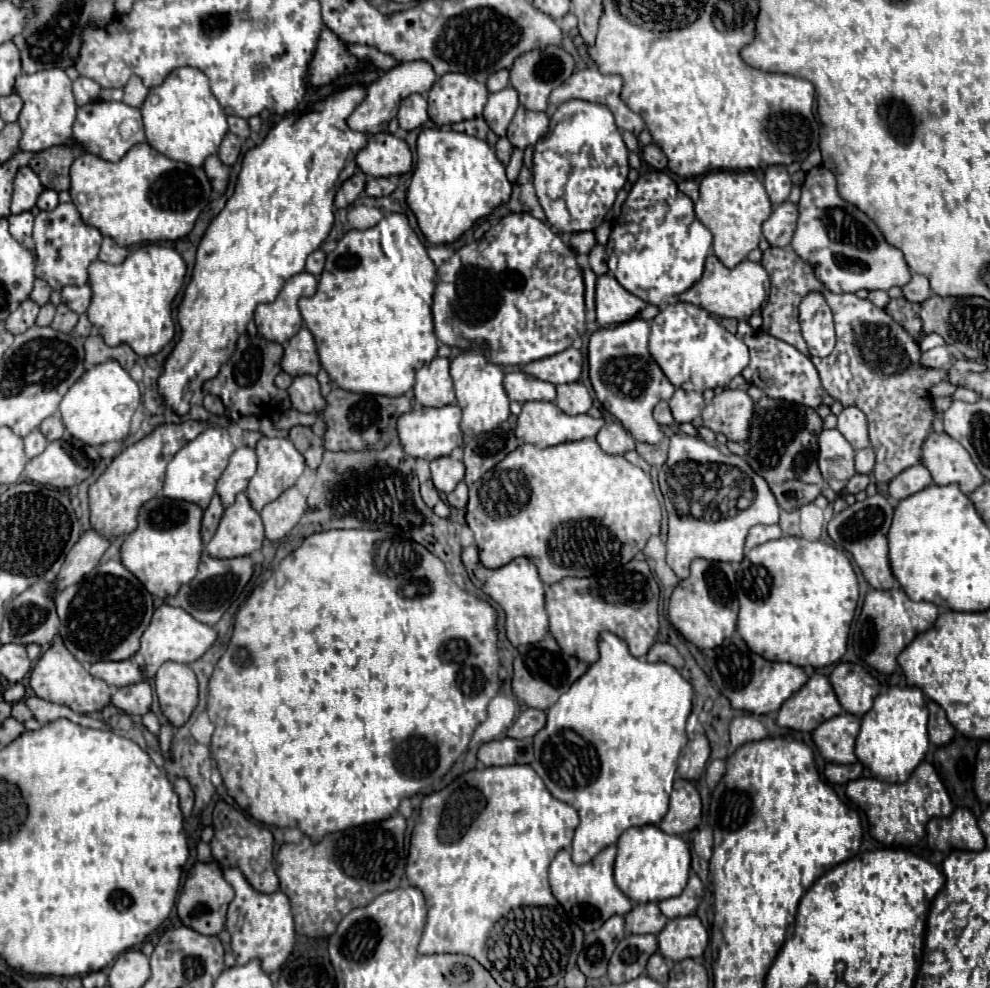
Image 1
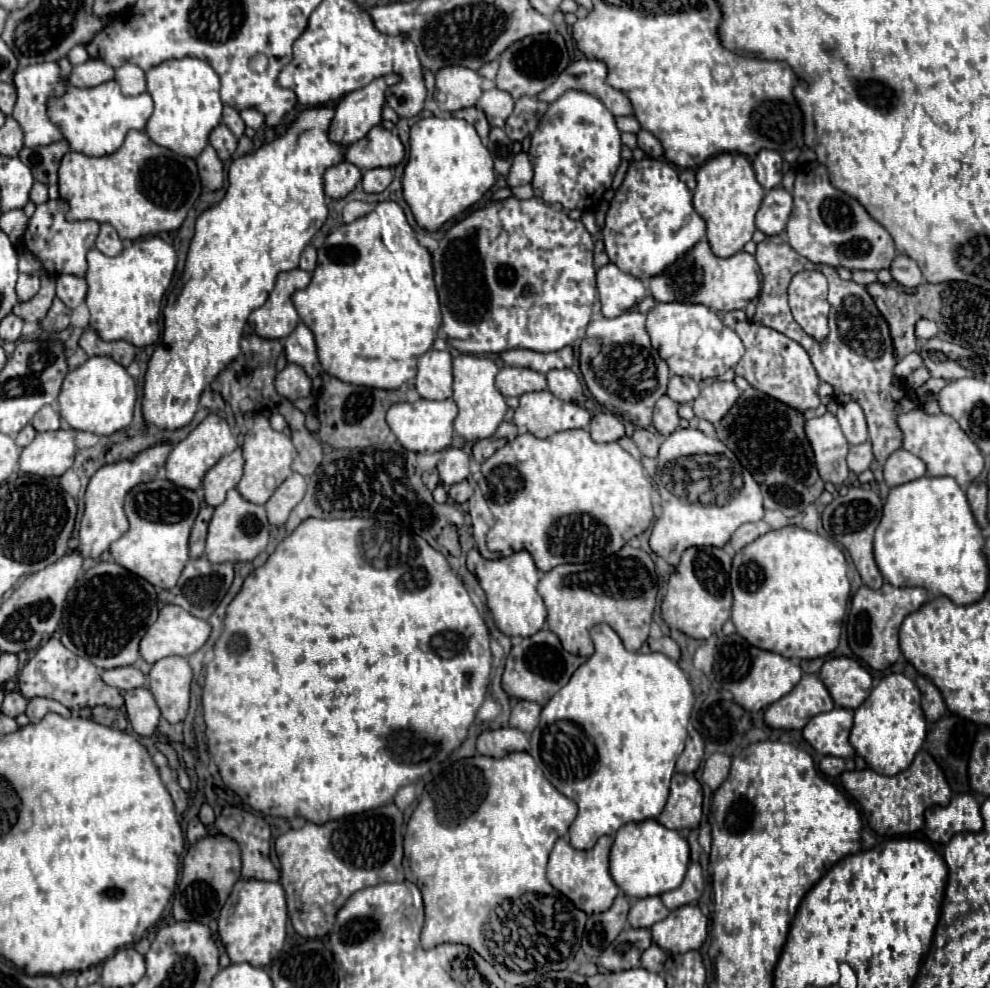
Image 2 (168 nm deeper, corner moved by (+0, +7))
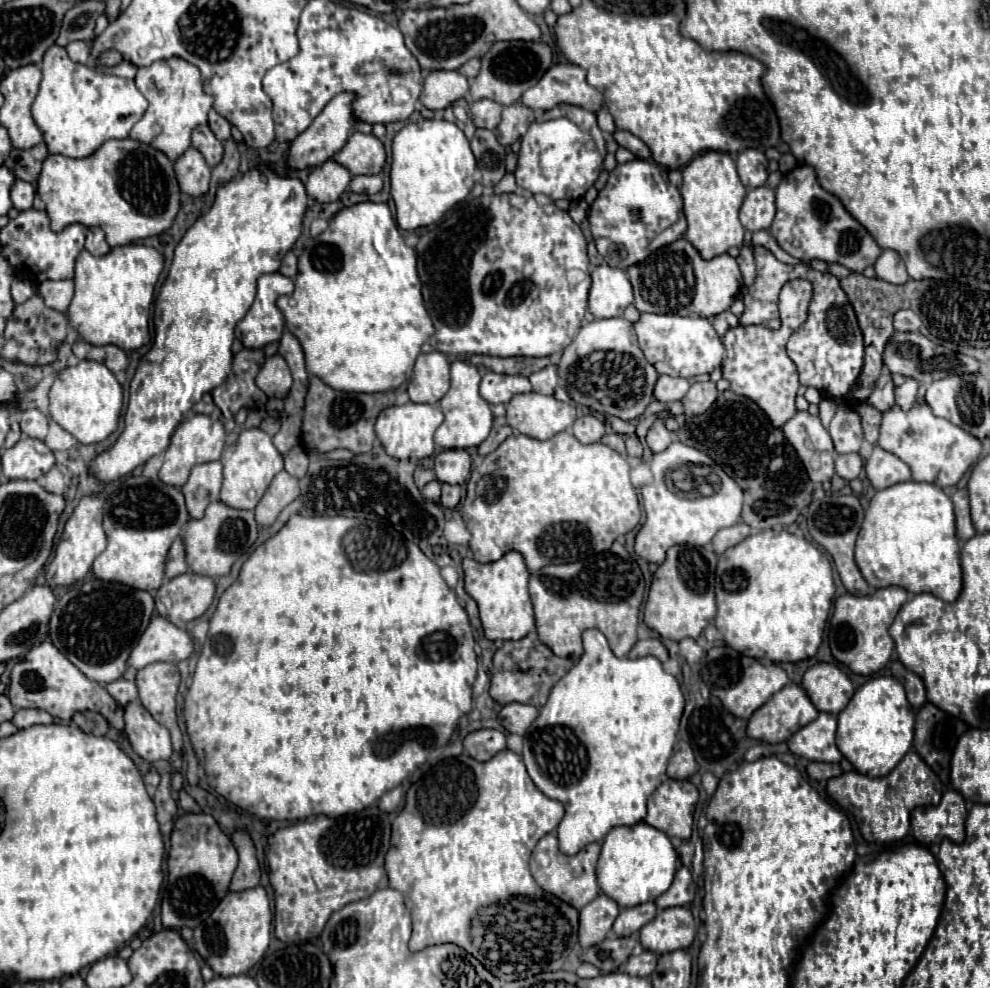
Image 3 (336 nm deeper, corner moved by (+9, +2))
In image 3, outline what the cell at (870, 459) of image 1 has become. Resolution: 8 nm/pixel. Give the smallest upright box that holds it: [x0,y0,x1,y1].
[835,453,863,481]

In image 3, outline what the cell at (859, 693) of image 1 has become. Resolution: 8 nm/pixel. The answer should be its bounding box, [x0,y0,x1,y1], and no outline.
[803,663,853,715]

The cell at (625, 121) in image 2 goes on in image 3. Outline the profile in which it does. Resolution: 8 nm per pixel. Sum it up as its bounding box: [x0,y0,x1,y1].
[597,107,617,133]

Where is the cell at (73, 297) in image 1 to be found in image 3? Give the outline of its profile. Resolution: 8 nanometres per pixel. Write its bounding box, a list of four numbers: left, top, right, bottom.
[39,281,73,313]

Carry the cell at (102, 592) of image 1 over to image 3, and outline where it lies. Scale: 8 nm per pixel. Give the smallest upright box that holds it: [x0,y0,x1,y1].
[49,577,153,683]

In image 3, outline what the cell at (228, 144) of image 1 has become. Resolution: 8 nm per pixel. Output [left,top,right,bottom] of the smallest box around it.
[191,125,223,167]

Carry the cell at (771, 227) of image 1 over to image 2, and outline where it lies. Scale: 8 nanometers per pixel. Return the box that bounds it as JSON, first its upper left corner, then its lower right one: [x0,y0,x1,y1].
[756,186,792,236]

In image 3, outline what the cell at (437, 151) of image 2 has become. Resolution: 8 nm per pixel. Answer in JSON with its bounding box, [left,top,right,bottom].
[391,119,477,231]

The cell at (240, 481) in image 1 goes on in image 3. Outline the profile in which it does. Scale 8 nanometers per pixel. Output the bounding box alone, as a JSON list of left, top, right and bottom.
[181,461,223,519]

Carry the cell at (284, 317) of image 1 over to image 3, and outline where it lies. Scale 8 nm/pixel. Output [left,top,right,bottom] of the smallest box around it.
[235,273,293,349]

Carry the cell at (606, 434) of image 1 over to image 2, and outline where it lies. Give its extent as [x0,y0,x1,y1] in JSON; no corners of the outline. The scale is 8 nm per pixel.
[590,412,624,442]

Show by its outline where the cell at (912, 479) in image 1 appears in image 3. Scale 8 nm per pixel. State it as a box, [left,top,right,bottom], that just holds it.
[865,445,911,491]

